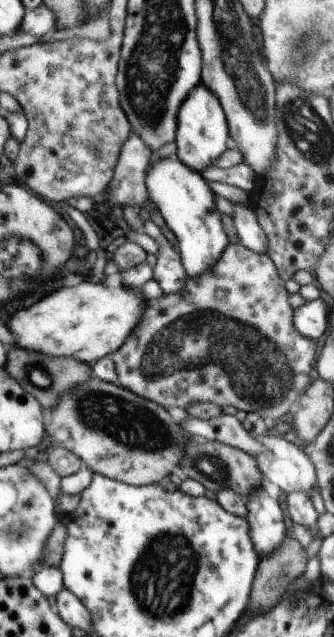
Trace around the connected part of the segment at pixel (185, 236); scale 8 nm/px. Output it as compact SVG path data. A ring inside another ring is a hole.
M159 158L146 173L146 187L149 200L161 212L166 226L179 242L179 254L188 278L199 278L221 258L223 250L230 243L221 213L215 207L215 193L201 173L187 168L179 158Z

